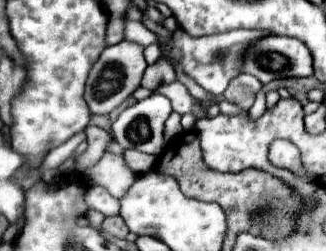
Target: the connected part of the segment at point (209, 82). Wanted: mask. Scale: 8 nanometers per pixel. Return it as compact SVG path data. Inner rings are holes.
M176 29L172 35L172 49L168 59L180 63L182 71L196 81L200 87L214 95L222 95L230 83L230 79L238 77L242 73L242 55L246 49L250 49L256 39L262 39L270 35L268 31L250 31L250 29L236 29L230 33L218 33L210 37L190 37L186 31Z

